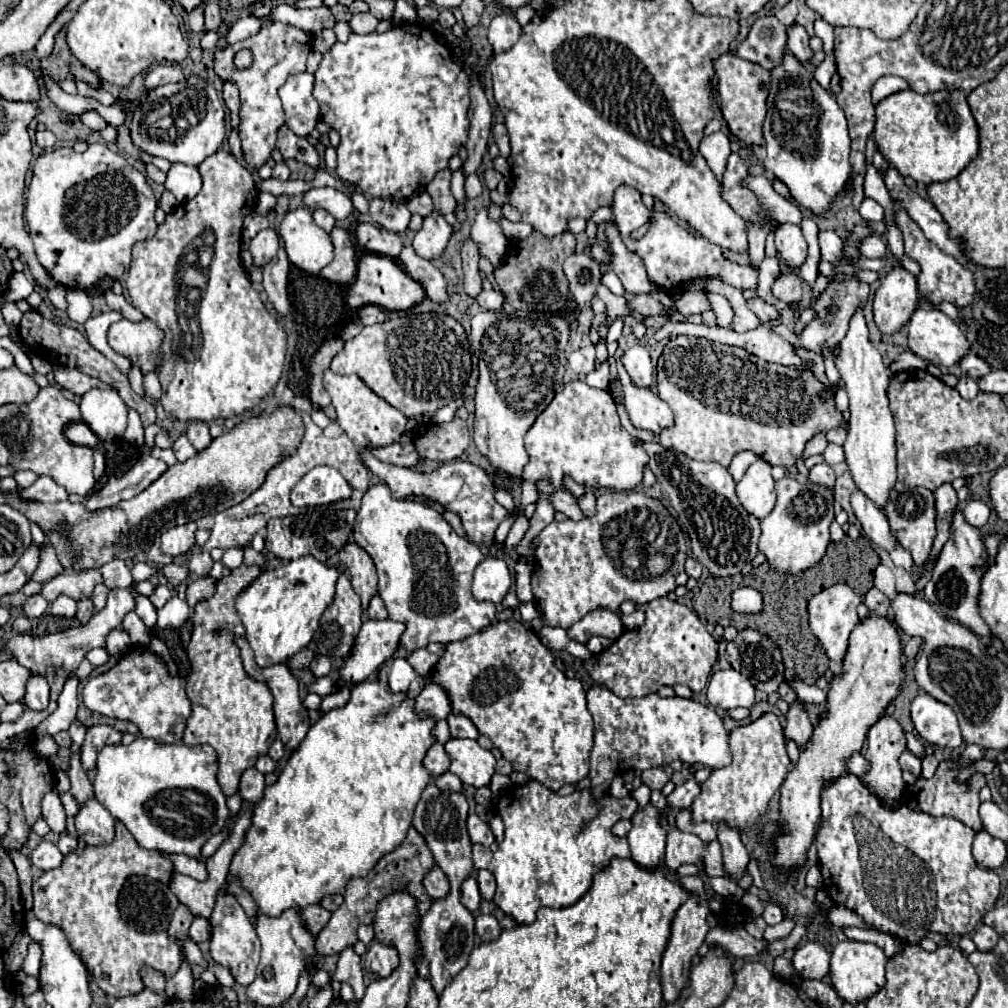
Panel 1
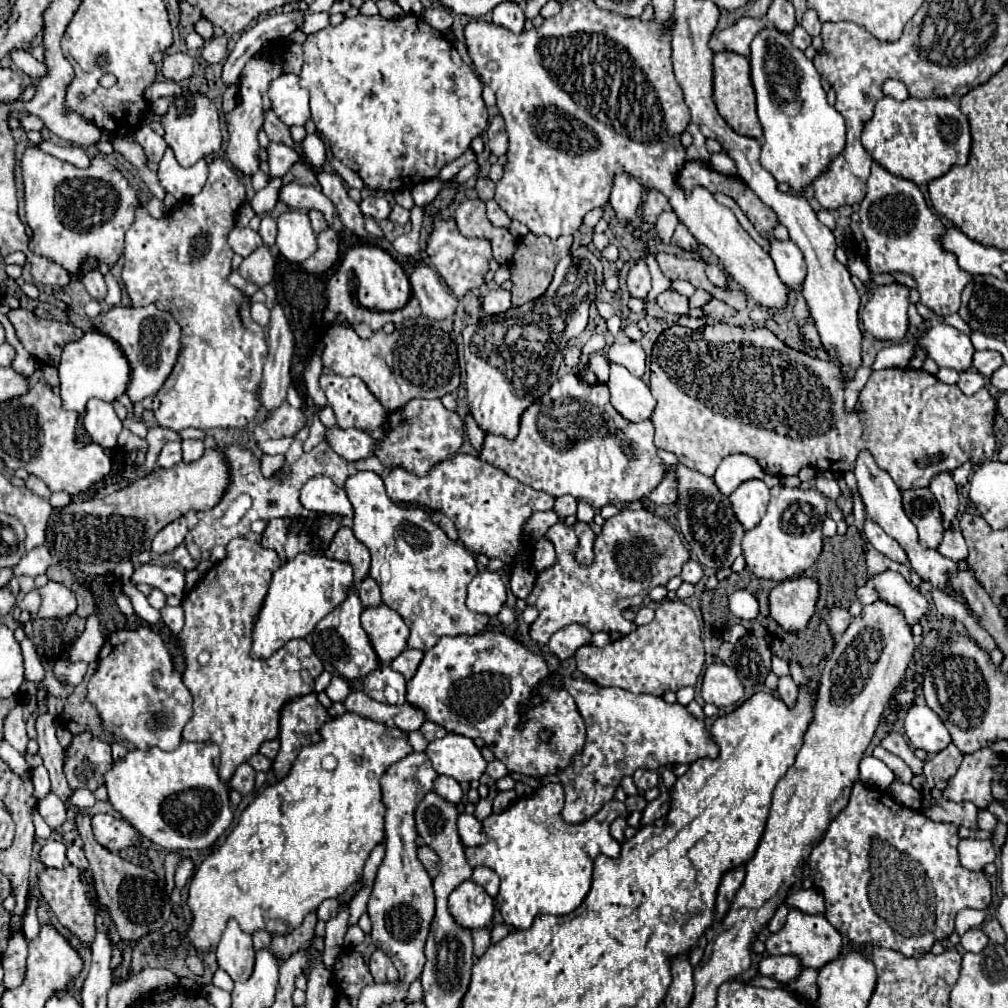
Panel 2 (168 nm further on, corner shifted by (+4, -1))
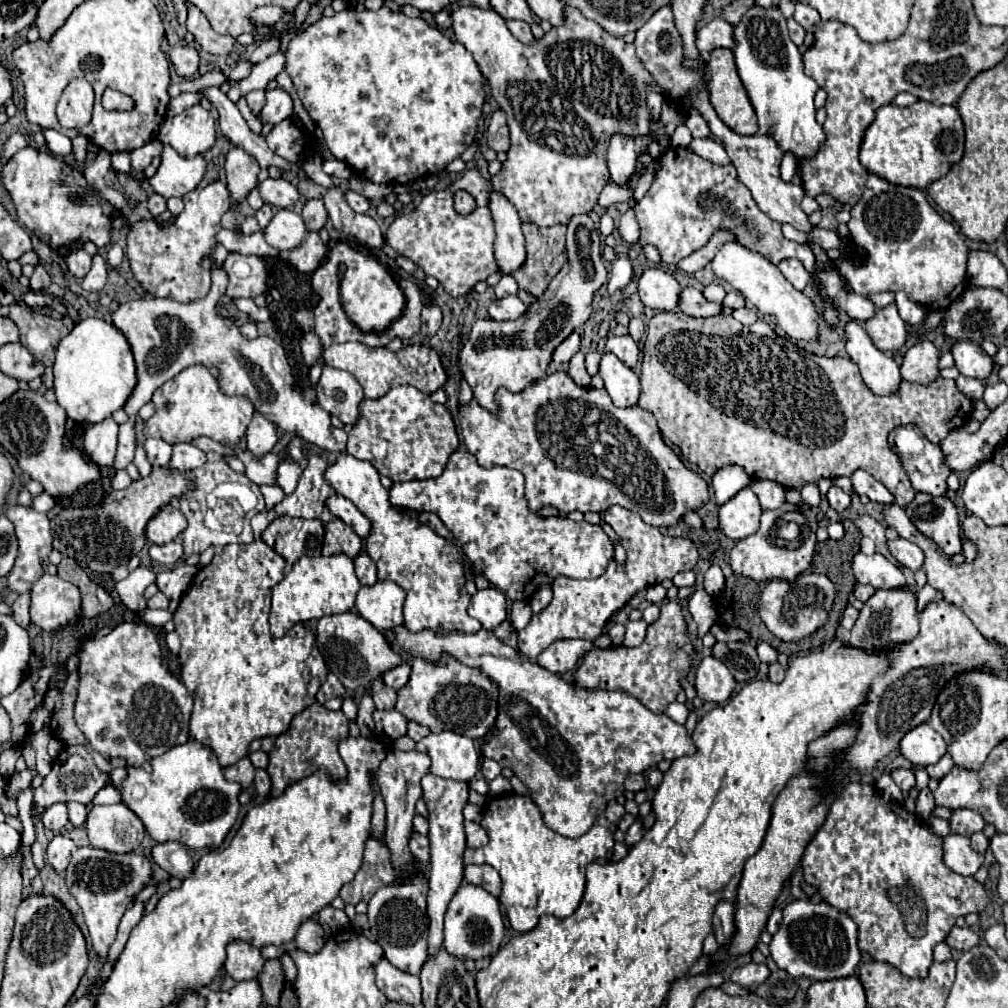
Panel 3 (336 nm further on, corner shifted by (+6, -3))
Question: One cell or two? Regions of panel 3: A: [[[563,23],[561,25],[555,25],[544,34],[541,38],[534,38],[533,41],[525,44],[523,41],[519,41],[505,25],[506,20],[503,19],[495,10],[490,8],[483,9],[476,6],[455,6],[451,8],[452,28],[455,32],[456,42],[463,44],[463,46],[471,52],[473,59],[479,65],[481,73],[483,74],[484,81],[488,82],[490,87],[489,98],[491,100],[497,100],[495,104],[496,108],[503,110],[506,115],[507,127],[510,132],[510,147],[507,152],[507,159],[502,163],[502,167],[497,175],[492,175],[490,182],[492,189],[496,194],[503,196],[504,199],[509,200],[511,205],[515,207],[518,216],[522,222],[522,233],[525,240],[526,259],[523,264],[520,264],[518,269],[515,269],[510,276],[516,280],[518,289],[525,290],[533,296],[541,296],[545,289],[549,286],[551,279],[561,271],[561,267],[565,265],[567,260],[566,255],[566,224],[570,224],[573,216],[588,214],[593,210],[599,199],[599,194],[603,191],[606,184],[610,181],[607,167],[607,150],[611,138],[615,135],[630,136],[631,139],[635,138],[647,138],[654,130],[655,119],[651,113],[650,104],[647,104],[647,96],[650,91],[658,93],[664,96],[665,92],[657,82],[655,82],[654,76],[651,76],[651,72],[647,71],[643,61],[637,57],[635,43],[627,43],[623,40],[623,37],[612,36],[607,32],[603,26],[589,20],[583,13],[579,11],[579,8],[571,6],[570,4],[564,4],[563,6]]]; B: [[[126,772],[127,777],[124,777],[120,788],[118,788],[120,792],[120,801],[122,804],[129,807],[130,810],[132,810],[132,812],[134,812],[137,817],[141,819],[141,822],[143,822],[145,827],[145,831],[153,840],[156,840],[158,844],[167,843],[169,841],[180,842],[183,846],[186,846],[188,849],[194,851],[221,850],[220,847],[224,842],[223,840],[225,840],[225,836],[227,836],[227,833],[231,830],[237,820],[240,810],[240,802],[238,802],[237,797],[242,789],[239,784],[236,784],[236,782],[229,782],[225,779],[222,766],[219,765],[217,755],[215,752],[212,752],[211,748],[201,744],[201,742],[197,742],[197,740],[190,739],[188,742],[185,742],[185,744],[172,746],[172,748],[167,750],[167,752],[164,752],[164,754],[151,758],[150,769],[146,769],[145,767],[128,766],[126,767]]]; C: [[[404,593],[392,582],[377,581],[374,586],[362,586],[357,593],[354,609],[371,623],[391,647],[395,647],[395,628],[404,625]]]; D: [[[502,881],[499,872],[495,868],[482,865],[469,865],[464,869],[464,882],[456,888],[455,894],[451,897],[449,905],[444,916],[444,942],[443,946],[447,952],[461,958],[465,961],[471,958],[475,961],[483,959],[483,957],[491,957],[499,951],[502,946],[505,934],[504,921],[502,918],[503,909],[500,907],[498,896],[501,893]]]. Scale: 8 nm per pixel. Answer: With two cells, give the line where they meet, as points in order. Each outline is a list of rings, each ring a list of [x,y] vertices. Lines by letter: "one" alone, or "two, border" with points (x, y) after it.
A: two, border (522, 223), (530, 222), (538, 227), (549, 227), (557, 224), (565, 225)
B: one
C: one
D: two, border (464, 881), (474, 883), (497, 897)

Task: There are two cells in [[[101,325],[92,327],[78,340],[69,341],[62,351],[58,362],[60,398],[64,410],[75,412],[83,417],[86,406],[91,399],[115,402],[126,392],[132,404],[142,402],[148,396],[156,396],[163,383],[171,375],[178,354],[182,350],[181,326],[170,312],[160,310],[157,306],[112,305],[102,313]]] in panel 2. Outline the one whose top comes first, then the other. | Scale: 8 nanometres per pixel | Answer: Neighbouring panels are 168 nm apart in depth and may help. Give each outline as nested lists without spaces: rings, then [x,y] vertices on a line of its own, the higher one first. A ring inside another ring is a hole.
[[[112,305],[102,314],[103,319],[98,329],[121,346],[131,367],[131,380],[126,390],[129,400],[135,404],[148,396],[156,396],[171,375],[178,354],[182,350],[181,326],[170,312],[160,310],[154,305],[140,307]]]
[[[92,327],[81,338],[64,346],[58,362],[58,378],[63,409],[83,417],[91,399],[112,403],[121,398],[129,387],[131,367],[121,346],[98,327]]]

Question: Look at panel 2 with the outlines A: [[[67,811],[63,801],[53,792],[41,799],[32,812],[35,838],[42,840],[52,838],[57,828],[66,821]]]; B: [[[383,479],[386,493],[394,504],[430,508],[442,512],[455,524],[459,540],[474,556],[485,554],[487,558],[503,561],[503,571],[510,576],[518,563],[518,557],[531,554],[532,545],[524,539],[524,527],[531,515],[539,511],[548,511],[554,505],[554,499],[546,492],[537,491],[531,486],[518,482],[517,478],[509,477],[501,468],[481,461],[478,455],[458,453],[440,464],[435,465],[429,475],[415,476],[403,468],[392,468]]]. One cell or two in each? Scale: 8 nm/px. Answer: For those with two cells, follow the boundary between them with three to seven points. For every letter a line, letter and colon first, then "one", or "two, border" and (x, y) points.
A: two, border (37, 808), (42, 819), (55, 832)
B: one

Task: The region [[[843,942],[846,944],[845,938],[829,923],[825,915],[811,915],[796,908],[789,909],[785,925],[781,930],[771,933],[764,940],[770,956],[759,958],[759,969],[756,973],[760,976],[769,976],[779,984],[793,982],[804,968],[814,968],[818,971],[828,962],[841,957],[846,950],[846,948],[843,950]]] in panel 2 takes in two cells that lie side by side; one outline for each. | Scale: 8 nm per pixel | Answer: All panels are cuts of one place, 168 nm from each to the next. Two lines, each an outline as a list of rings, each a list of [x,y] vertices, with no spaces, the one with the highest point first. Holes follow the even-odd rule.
[[[796,908],[789,909],[785,925],[777,933],[771,933],[764,944],[770,956],[796,956],[799,958],[801,968],[814,968],[820,970],[828,962],[833,962],[841,957],[846,948],[843,950],[843,942],[846,940],[842,937],[837,928],[829,923],[825,915],[811,915],[801,912]]]
[[[765,956],[759,958],[759,961],[759,969],[756,973],[760,976],[769,976],[779,984],[793,982],[803,971],[796,956]]]

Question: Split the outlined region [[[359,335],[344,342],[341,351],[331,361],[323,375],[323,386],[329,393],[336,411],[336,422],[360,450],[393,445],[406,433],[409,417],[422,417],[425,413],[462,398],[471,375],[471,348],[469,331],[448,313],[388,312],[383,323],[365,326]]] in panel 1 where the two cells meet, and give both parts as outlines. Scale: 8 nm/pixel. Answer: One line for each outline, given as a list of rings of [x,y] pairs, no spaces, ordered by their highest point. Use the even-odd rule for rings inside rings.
[[[388,312],[383,323],[365,326],[359,335],[344,342],[330,368],[341,375],[357,375],[376,393],[401,411],[405,417],[425,413],[462,398],[471,375],[469,331],[448,313]]]
[[[326,369],[323,375],[323,386],[329,393],[333,407],[336,411],[336,422],[342,428],[342,432],[348,435],[354,445],[360,450],[393,445],[406,433],[405,425],[408,417],[401,411],[391,407],[387,401],[373,393],[369,386],[365,385],[357,375],[341,375]]]

